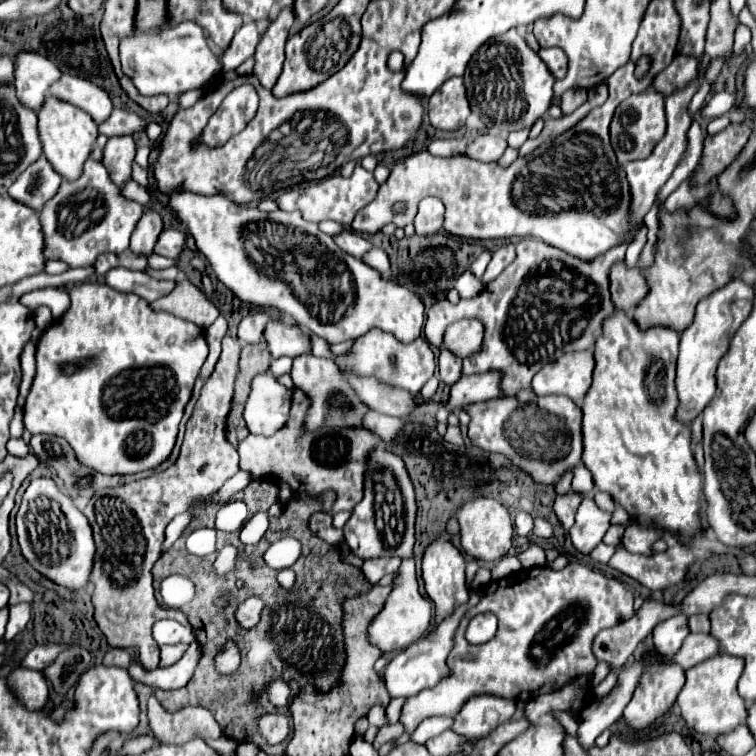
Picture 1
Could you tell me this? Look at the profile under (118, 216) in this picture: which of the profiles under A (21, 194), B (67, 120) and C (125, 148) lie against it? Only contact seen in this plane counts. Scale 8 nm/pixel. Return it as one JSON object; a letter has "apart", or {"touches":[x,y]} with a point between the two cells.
{"A":{"touches":[51,197]},"B":{"touches":[79,175]},"C":{"touches":[108,174]}}

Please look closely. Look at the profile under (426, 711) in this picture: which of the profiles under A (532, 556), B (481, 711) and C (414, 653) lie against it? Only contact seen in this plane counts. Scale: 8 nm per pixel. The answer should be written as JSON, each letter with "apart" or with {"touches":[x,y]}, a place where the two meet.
{"A":{"touches":[534,566]},"B":{"touches":[483,694]},"C":{"touches":[449,651]}}

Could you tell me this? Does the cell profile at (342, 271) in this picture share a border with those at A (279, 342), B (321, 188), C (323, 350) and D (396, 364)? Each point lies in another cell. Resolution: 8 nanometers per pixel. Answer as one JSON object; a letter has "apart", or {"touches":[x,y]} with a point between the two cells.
{"A":{"touches":[301,327]},"B":{"touches":[301,215]},"C":{"touches":[320,337]},"D":{"touches":[391,334]}}

